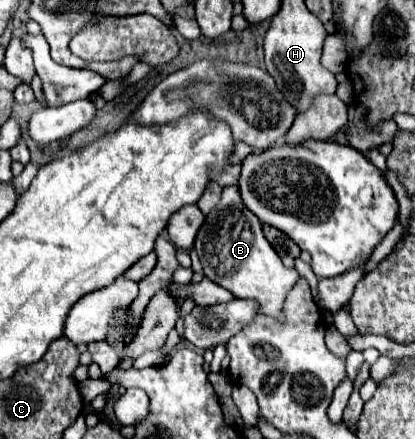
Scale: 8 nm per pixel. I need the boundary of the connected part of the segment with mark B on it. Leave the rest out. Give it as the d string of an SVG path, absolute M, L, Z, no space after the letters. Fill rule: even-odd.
M235 185L223 189L221 201L207 215L205 223L201 225L195 237L195 249L199 253L203 273L207 279L225 287L237 299L257 301L261 315L285 321L283 303L289 289L299 281L299 273L281 263L279 255L261 231L261 221L245 207Z

